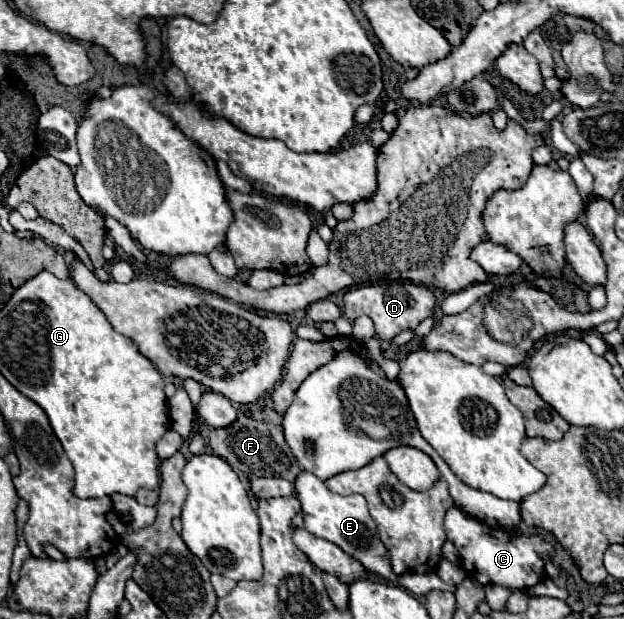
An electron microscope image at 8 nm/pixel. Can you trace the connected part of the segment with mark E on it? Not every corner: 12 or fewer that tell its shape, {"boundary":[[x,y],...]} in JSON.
{"boundary":[[302,471],[304,529],[396,583],[362,495]]}

